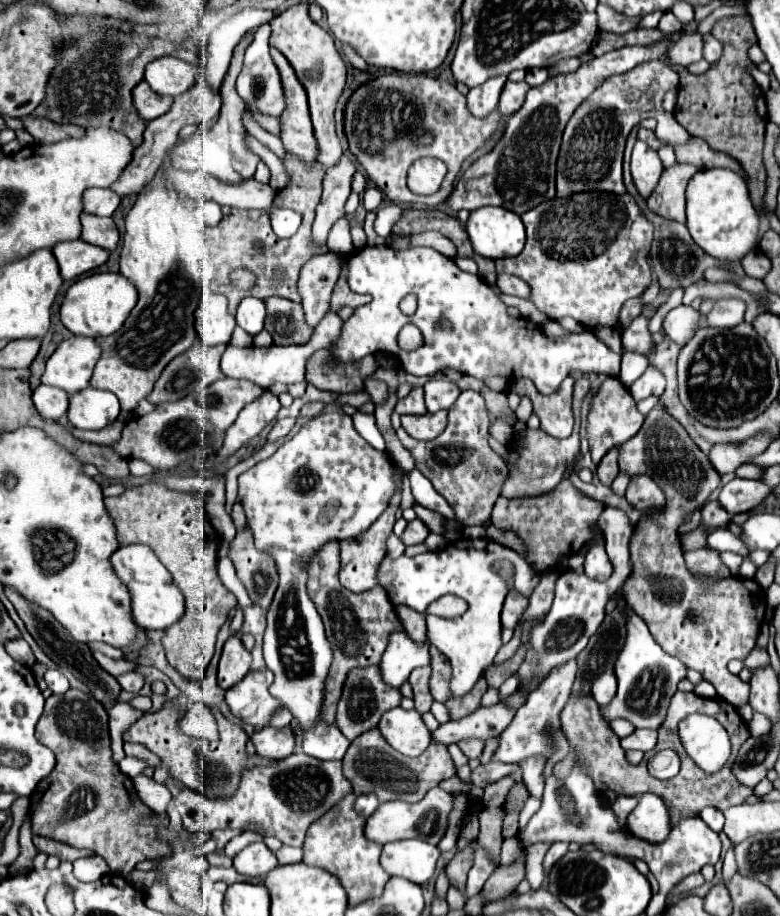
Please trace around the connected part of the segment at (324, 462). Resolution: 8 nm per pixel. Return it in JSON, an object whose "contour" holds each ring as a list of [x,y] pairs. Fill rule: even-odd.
{"contour":[[[324,414],[304,424],[302,430],[292,440],[284,442],[270,458],[240,474],[238,484],[238,494],[242,496],[256,546],[270,552],[270,556],[278,562],[280,572],[280,586],[270,604],[268,628],[264,634],[264,660],[268,670],[274,674],[270,694],[282,708],[288,708],[292,718],[298,722],[298,728],[302,730],[302,750],[306,754],[320,760],[342,760],[350,740],[334,722],[326,722],[322,716],[324,684],[332,666],[332,648],[324,634],[322,618],[306,594],[306,560],[326,540],[346,540],[368,530],[368,526],[386,510],[388,500],[396,490],[396,482],[392,480],[392,462],[386,452],[374,450],[354,430],[350,416]]]}

